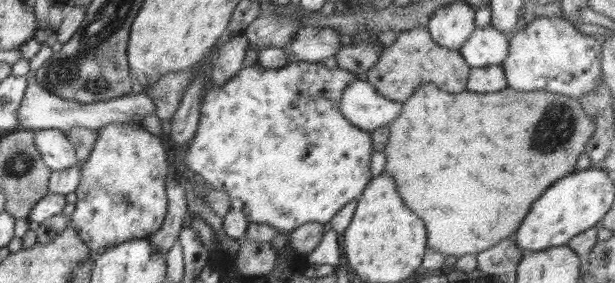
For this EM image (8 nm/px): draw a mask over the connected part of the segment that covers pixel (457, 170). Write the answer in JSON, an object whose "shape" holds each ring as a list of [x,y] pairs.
{"shape":[[[426,83],[421,85],[410,99],[406,101],[400,117],[388,125],[389,140],[383,149],[386,156],[384,173],[390,174],[395,181],[397,192],[403,199],[404,205],[413,211],[422,221],[428,231],[428,247],[442,252],[446,256],[453,255],[457,258],[463,255],[479,251],[486,251],[496,243],[500,243],[520,227],[522,219],[528,215],[530,205],[558,179],[566,177],[568,173],[576,171],[576,161],[578,156],[585,151],[586,144],[592,137],[595,130],[593,117],[582,108],[579,99],[570,98],[566,95],[551,93],[550,91],[537,90],[530,92],[517,91],[511,88],[504,89],[495,93],[478,94],[475,92],[464,91],[458,95],[446,93],[434,84]]]}

